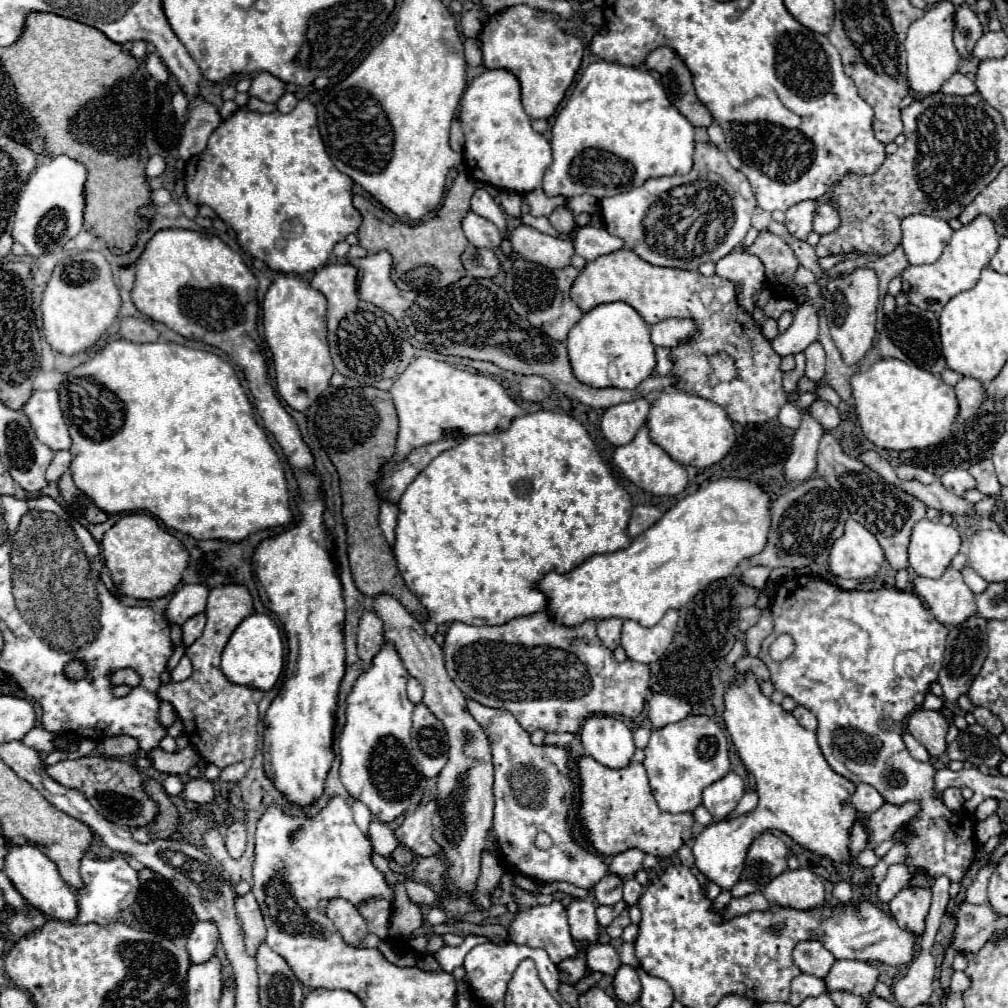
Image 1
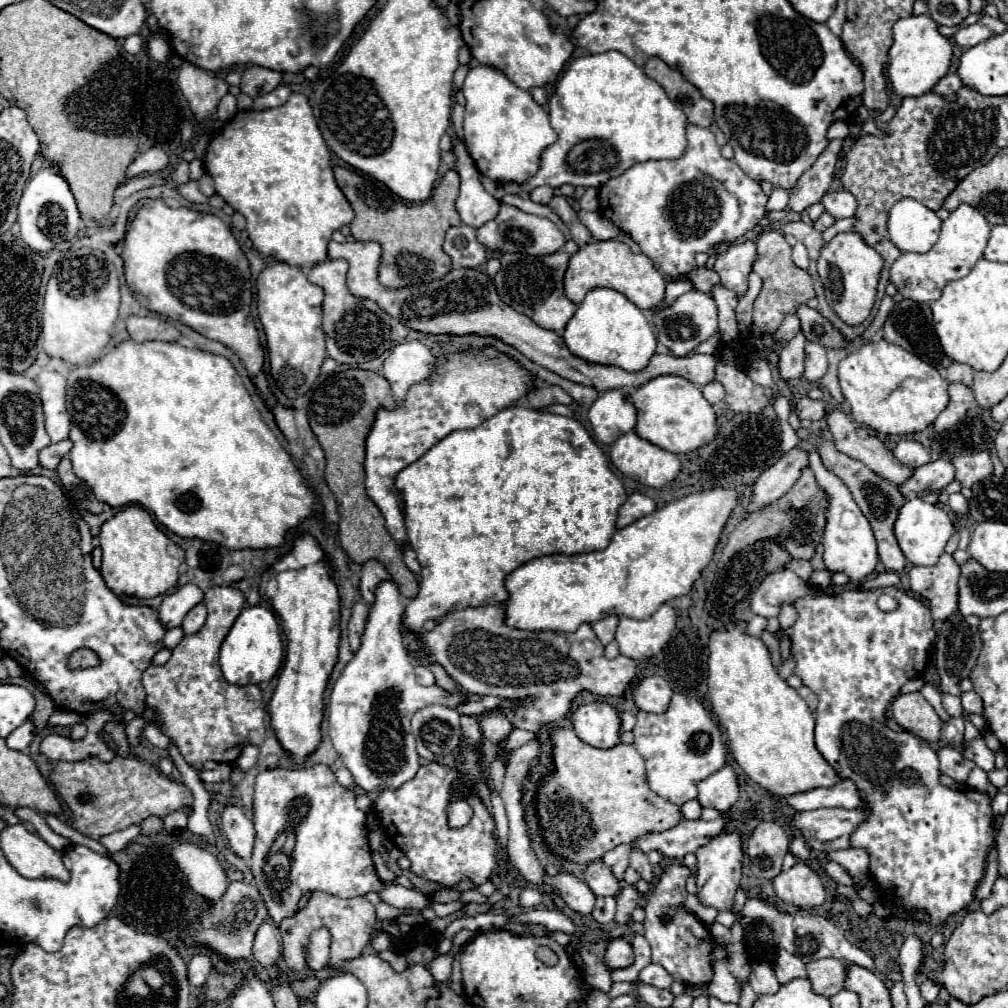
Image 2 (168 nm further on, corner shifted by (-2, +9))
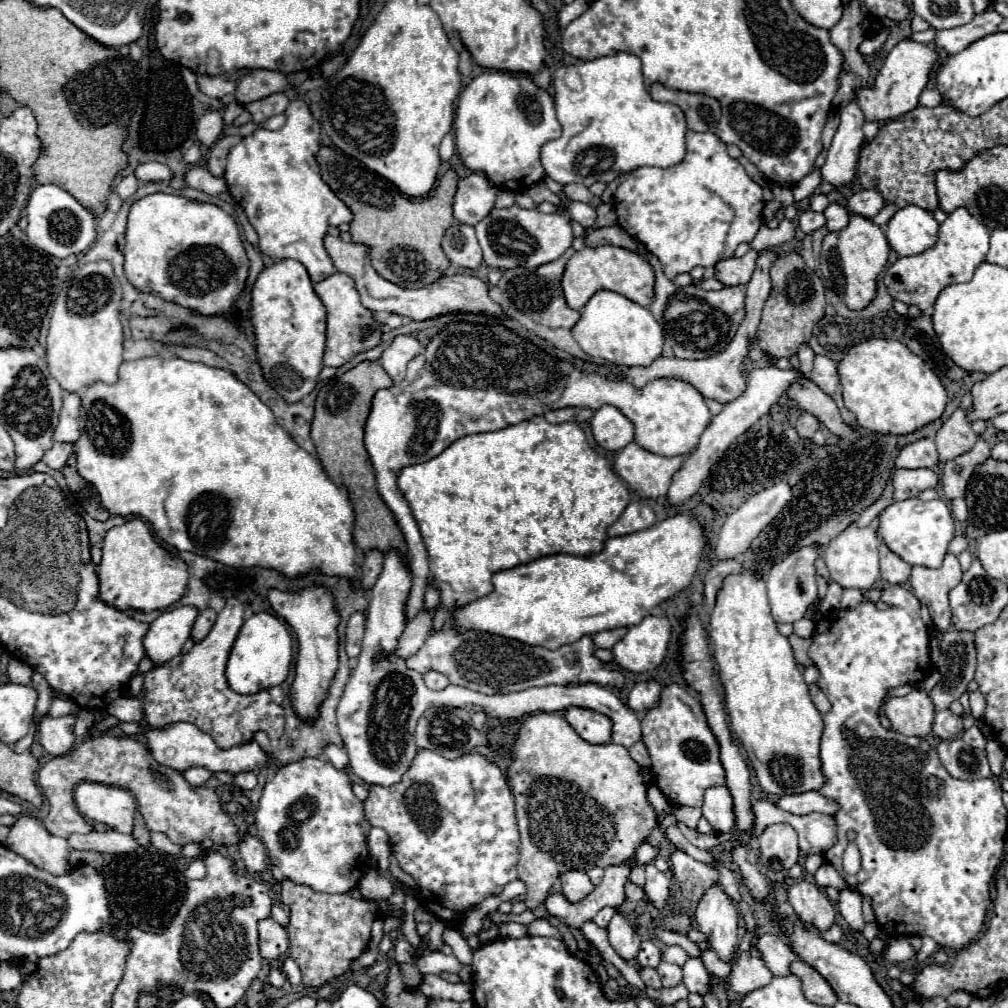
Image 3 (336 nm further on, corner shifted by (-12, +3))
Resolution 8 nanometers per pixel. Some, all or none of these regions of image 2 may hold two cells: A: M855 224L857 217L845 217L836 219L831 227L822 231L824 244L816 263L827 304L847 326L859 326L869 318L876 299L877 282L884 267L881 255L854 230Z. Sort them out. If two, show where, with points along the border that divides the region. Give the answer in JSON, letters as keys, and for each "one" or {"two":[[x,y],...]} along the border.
{"A":{"two":[[853,230],[841,231],[824,243]]}}

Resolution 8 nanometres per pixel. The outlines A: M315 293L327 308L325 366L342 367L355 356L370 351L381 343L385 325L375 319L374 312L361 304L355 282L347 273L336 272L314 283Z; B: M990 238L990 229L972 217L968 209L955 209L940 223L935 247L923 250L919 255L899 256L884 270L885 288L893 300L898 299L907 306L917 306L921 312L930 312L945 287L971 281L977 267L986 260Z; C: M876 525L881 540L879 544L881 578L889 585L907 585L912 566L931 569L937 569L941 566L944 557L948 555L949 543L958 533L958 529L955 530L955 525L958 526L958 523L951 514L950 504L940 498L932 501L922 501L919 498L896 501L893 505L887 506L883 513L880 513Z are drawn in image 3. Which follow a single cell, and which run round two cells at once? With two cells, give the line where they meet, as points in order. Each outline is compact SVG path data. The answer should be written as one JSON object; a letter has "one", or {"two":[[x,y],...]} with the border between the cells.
{"A":"one","B":"one","C":{"two":[[881,542],[885,543],[911,566]]}}

